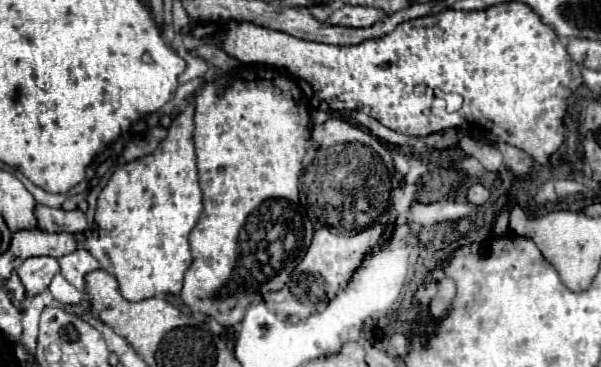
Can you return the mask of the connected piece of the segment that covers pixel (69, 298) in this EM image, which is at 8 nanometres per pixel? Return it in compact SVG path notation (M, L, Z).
M56 274L52 278L48 290L52 292L54 300L60 302L60 304L80 304L82 302L82 296L84 296L84 292L76 290L74 286L70 286L62 274Z

